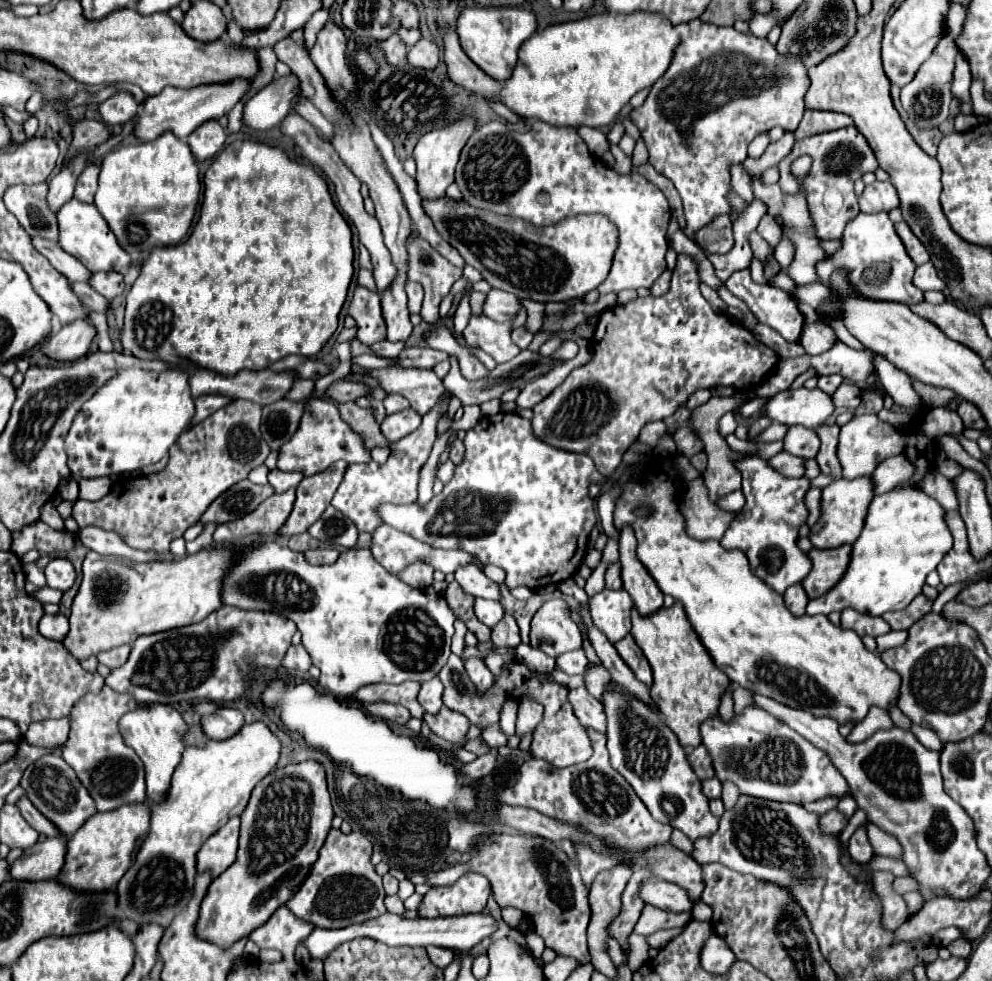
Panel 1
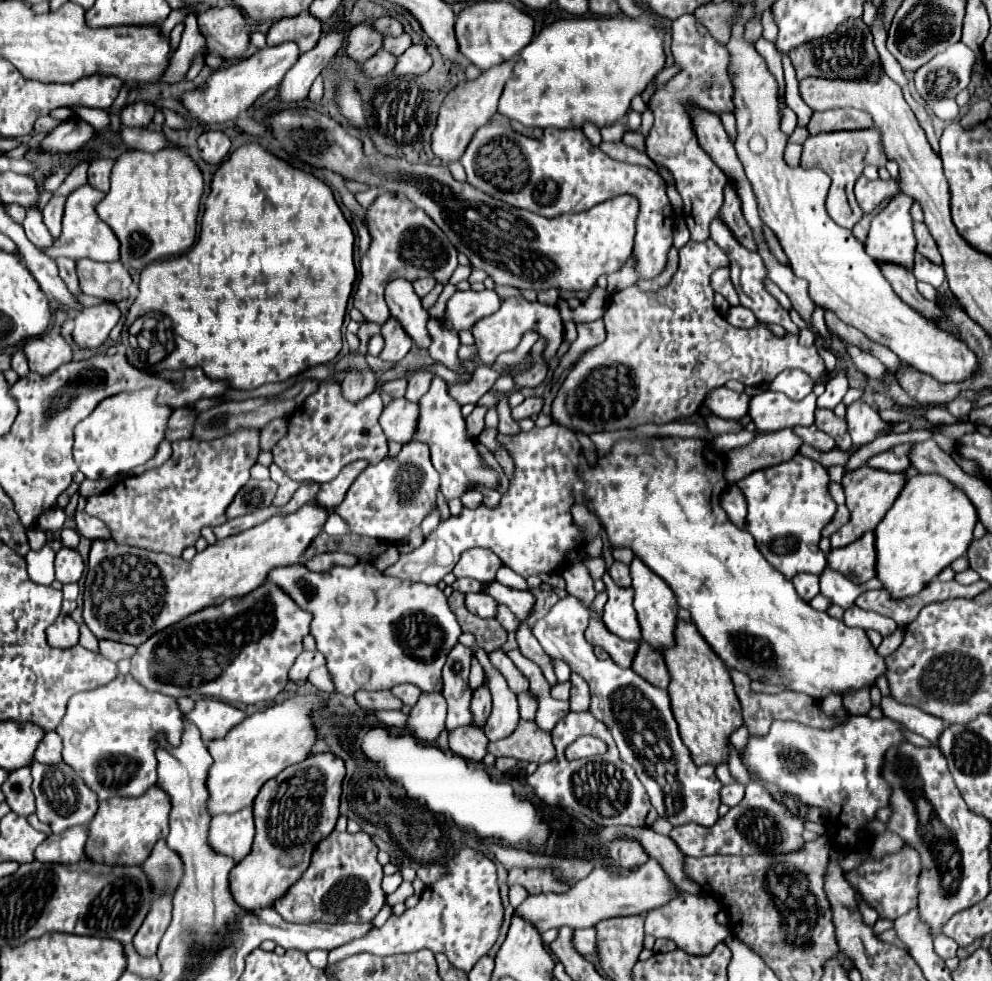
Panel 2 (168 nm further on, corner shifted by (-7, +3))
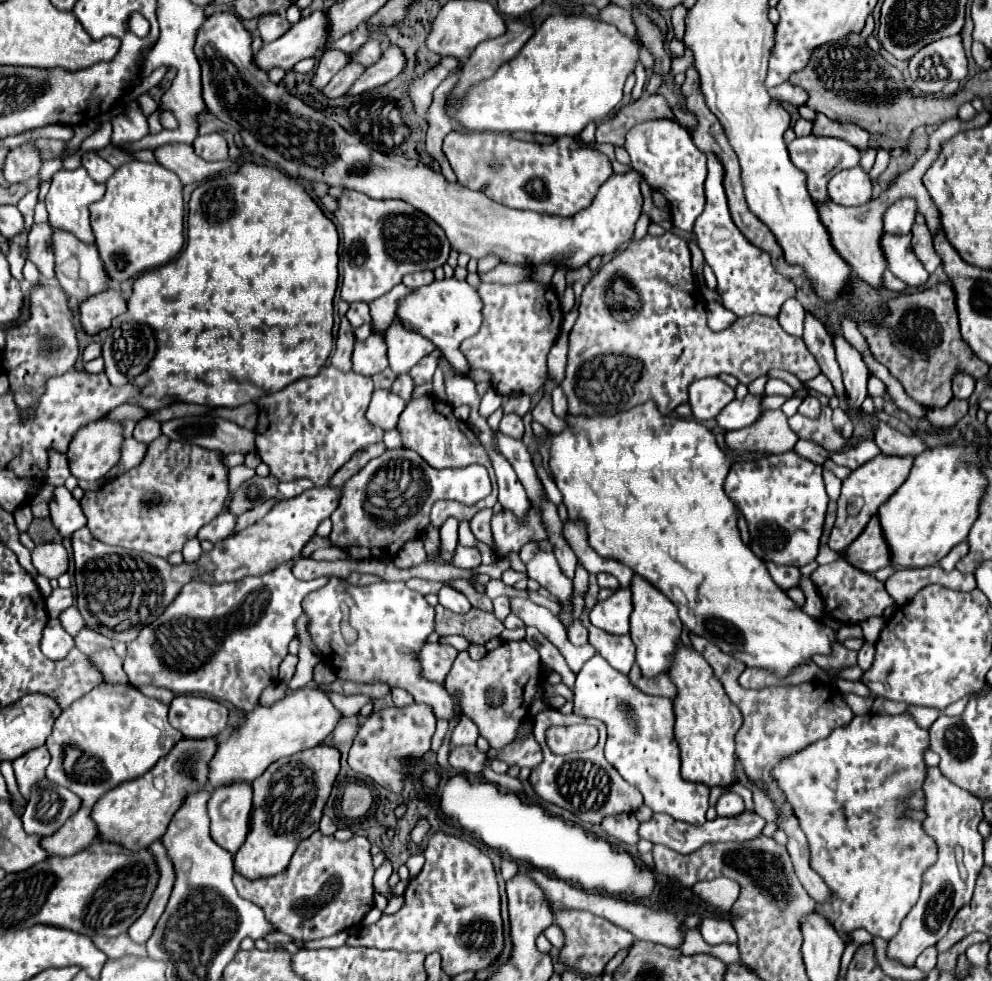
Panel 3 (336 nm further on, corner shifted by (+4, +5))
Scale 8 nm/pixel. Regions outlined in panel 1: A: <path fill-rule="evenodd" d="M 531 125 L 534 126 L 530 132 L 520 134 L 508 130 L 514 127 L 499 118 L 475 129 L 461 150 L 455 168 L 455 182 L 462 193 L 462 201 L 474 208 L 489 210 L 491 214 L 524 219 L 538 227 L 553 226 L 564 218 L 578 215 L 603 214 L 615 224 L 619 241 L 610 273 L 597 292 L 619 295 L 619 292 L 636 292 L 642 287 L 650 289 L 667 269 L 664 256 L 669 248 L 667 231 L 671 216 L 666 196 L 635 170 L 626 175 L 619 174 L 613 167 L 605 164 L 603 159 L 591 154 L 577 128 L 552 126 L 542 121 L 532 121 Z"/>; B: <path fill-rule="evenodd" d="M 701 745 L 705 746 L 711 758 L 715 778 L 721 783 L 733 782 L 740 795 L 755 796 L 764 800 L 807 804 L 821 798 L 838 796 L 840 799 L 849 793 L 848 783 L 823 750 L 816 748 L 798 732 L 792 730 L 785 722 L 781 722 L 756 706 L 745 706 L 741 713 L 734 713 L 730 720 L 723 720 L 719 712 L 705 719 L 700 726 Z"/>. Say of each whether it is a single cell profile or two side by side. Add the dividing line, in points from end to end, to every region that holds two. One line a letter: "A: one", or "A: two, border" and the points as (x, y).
A: one
B: one

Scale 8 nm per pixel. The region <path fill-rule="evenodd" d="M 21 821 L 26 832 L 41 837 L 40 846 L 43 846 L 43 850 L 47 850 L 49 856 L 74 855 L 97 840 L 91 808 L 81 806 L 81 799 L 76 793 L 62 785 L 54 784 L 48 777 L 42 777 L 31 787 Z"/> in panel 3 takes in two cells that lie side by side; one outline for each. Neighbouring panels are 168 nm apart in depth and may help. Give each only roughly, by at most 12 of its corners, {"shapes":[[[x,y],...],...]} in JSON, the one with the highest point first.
{"shapes":[[[42,777],[21,821],[51,836],[81,809],[70,789]],[[91,808],[77,811],[40,846],[65,857],[97,840]]]}

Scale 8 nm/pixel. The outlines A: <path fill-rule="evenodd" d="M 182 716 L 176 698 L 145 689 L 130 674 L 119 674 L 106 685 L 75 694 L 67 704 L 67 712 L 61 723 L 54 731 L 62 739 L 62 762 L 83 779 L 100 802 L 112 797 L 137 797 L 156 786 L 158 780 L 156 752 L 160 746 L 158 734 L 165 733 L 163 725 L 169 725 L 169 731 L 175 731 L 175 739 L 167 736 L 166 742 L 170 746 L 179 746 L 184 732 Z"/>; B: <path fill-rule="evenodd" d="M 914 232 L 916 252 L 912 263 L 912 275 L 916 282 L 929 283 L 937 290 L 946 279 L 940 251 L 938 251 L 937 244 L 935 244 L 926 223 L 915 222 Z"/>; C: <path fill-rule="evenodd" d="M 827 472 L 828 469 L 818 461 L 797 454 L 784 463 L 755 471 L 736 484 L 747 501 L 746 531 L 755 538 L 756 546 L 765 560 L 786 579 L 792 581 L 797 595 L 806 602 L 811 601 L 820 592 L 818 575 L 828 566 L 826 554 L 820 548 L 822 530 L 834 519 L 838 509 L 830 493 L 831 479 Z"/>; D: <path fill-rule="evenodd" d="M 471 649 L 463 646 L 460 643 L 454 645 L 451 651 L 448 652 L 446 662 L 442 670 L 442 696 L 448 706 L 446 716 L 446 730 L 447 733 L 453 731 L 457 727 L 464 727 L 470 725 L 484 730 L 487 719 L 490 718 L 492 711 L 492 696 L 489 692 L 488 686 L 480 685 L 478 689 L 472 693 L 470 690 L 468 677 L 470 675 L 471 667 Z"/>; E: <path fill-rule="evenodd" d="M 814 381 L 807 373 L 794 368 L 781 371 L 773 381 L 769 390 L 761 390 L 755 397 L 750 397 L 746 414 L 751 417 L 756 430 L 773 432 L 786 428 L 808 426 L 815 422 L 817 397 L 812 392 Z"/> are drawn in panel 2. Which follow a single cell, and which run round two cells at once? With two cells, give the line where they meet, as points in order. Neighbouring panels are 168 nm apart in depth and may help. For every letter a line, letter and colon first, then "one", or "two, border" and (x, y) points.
A: one
B: two, border (916, 252), (918, 251), (931, 261), (941, 265)
C: two, border (817, 576), (811, 572), (798, 572), (789, 579)
D: two, border (472, 693), (469, 701), (470, 724)
E: two, border (769, 390), (783, 392), (793, 399), (803, 398), (811, 392)

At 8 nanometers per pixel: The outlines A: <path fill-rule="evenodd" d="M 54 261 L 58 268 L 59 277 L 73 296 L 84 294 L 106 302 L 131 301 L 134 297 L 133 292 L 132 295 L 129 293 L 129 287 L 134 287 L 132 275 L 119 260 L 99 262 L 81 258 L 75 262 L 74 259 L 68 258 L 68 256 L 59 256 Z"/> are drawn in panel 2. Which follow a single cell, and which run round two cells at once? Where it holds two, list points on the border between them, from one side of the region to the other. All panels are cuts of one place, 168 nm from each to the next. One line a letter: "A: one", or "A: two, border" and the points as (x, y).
A: two, border (76, 262), (76, 277), (79, 290), (82, 293)

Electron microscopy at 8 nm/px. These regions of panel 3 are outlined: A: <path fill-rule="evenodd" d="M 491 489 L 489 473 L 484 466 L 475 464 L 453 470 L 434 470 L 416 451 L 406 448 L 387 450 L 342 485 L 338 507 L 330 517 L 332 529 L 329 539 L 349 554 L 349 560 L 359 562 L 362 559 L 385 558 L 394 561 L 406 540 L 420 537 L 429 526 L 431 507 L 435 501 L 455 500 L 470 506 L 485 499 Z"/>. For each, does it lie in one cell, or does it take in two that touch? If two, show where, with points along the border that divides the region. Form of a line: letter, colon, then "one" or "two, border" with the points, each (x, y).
A: one

